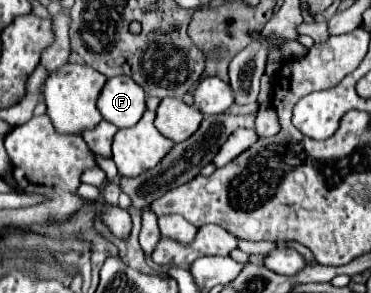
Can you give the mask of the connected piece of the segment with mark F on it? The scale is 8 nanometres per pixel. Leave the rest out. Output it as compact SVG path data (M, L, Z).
M129 75L109 77L99 93L97 109L105 121L119 129L133 127L145 113L145 91Z

